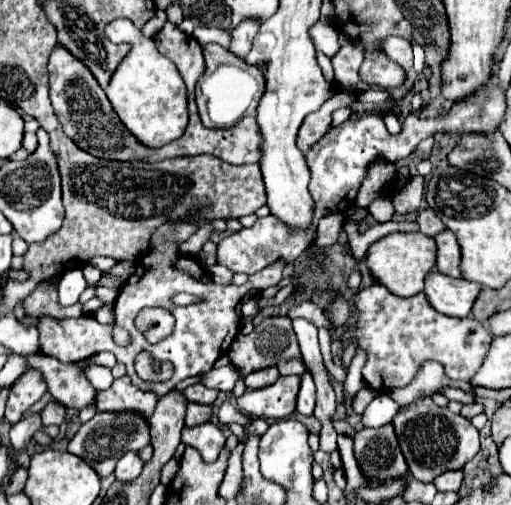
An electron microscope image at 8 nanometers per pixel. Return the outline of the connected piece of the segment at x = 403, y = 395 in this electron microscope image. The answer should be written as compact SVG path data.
M425 362L423 370L419 370L419 378L415 378L415 382L407 384L405 388L389 390L387 394L397 404L405 406L405 404L411 404L413 400L417 400L421 396L433 396L441 386L455 386L455 388L461 388L463 392L471 392L471 394L475 392L469 382L449 382L445 378L445 372L443 372L441 364L437 364L437 362Z

